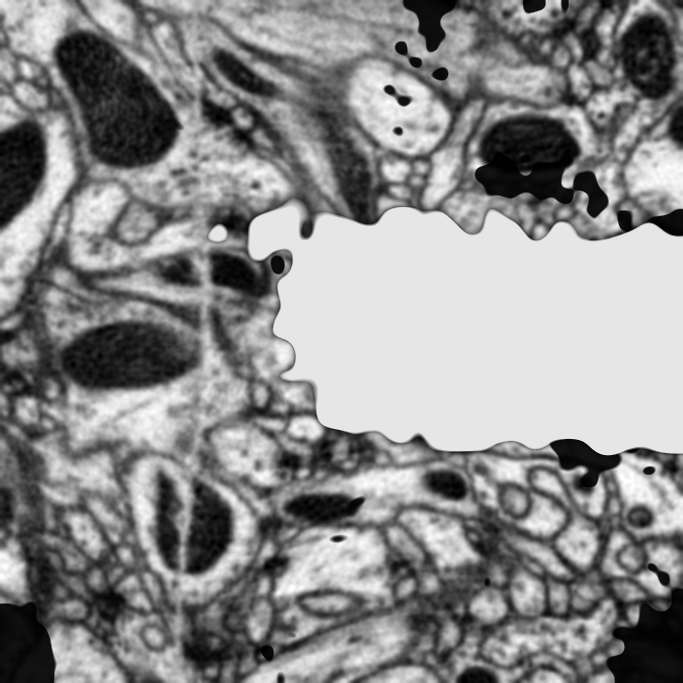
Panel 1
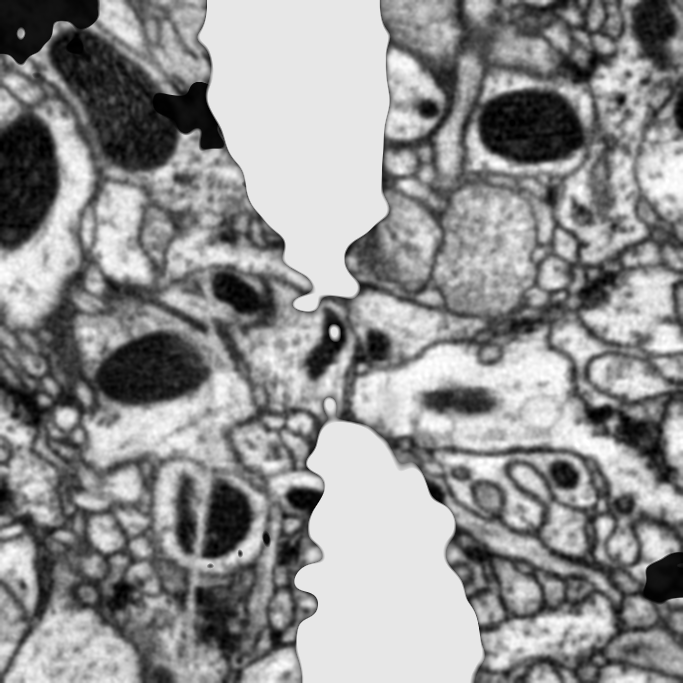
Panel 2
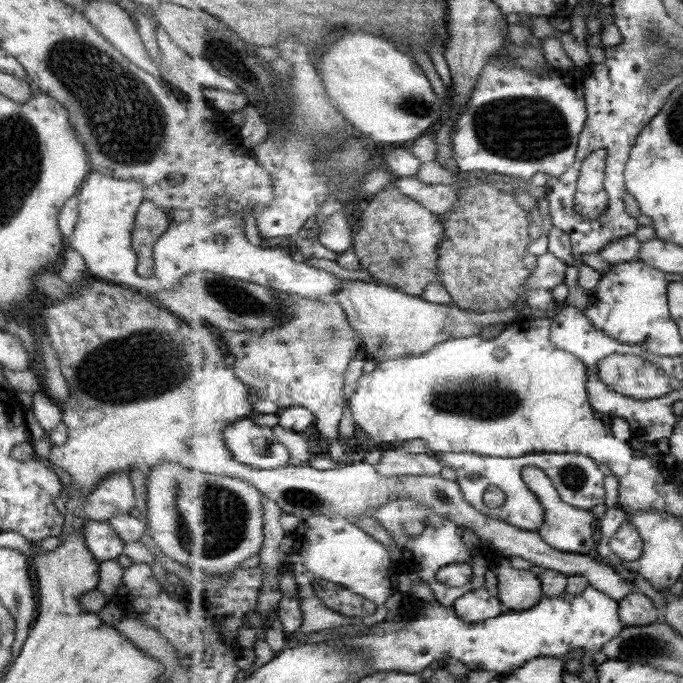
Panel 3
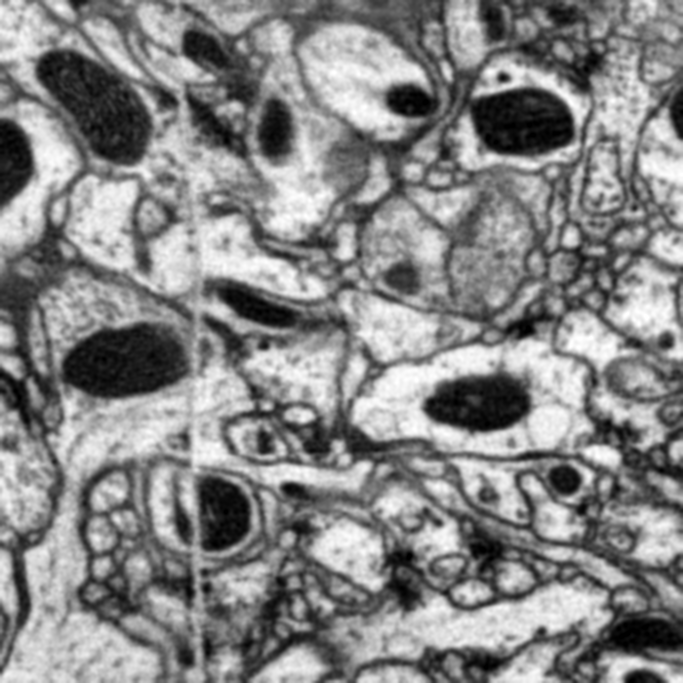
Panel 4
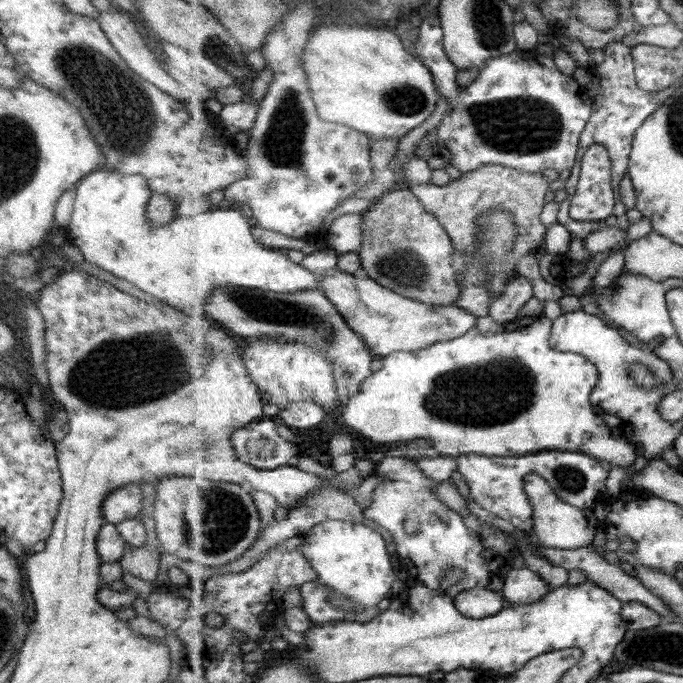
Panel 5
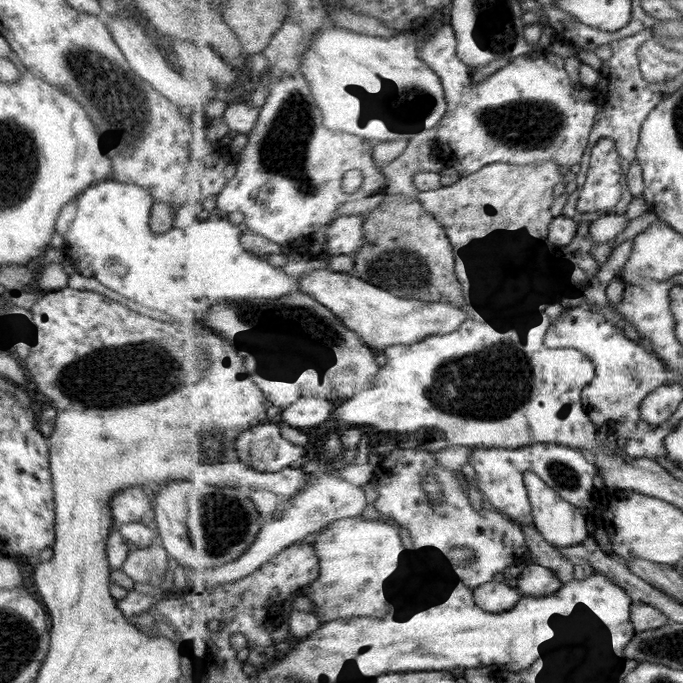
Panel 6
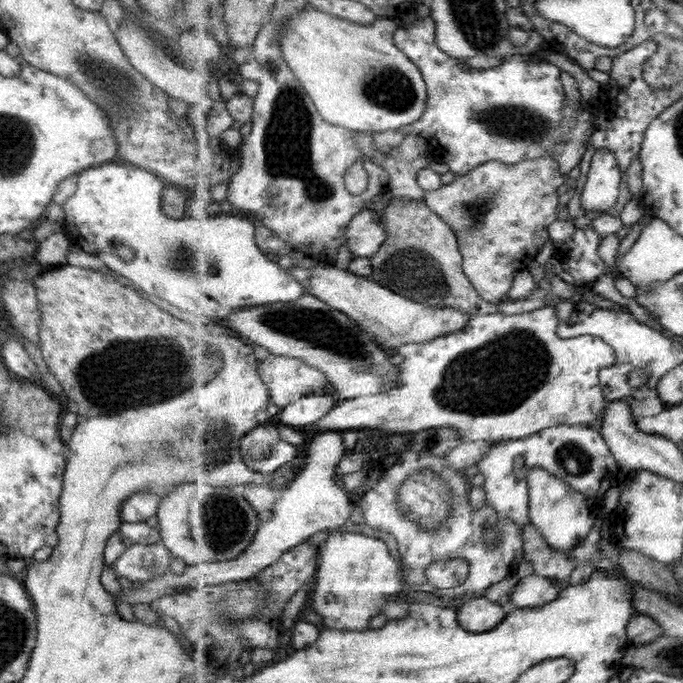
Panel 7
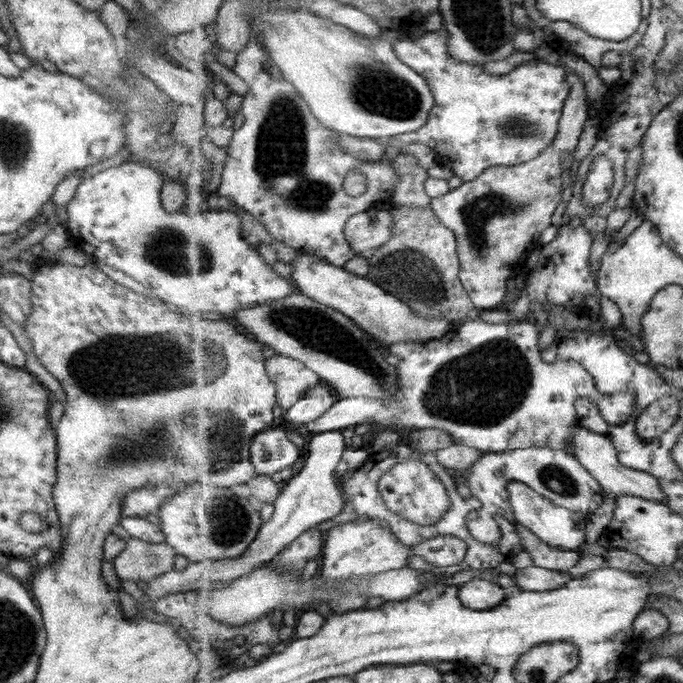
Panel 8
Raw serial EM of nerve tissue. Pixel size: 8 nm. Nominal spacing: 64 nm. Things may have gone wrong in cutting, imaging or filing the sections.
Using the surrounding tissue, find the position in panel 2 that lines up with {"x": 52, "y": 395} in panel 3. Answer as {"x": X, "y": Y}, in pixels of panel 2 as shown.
{"x": 70, "y": 396}

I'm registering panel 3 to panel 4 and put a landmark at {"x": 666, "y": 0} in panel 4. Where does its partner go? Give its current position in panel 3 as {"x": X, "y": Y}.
{"x": 663, "y": 8}

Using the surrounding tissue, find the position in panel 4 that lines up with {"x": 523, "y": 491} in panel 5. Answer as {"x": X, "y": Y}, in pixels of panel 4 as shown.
{"x": 518, "y": 490}

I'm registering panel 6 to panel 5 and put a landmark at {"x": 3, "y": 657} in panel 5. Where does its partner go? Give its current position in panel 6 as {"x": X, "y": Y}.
{"x": 20, "y": 668}

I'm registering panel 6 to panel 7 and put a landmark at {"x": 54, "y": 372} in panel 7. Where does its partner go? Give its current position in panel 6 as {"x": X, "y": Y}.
{"x": 35, "y": 374}

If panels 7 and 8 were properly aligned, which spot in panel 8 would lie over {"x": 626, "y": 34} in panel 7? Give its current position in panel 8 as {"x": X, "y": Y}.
{"x": 633, "y": 26}

